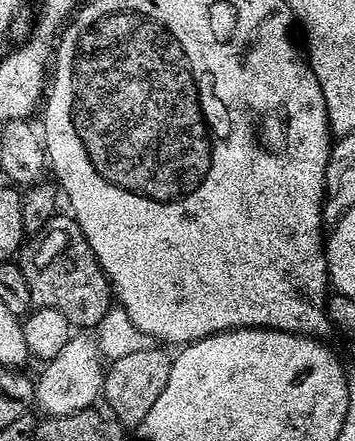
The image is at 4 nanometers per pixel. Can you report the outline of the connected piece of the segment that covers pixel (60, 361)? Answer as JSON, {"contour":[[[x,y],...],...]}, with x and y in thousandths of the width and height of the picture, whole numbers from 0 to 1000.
{"contour":[[[256,764],[194,766],[186,789],[175,789],[163,807],[132,814],[121,830],[113,859],[104,855],[96,866],[96,912],[104,923],[113,918],[127,930],[127,941],[186,943],[273,918],[293,882],[299,821],[285,812],[282,791]]]}

